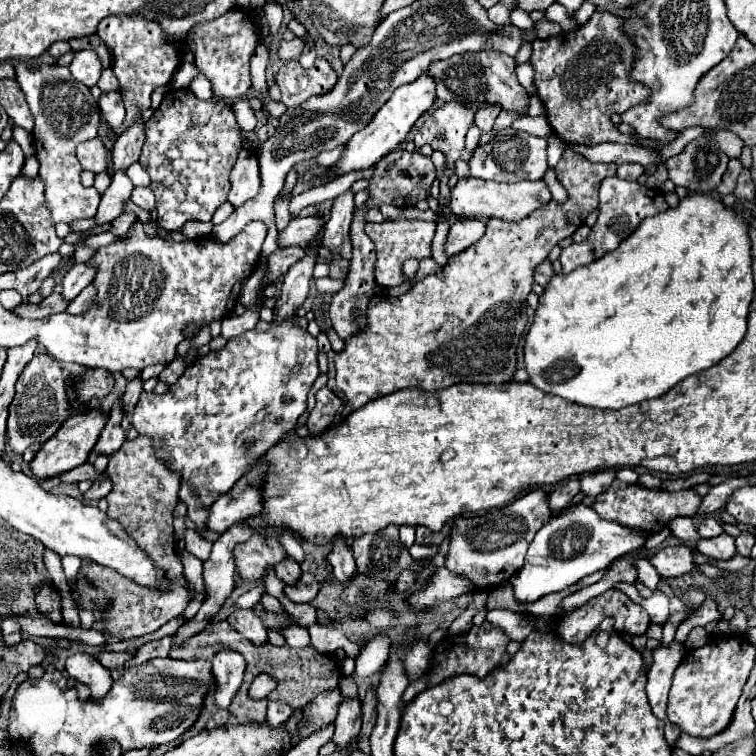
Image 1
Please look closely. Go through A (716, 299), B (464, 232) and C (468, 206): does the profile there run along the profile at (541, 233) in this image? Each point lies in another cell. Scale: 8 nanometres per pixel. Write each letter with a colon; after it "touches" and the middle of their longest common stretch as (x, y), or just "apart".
A: touches (525, 334)
B: touches (472, 244)
C: touches (518, 220)

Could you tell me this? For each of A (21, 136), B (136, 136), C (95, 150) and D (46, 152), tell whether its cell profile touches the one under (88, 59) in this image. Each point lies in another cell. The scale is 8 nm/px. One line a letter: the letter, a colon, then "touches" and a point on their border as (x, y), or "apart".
A: apart
B: apart
C: apart
D: touches (76, 79)

